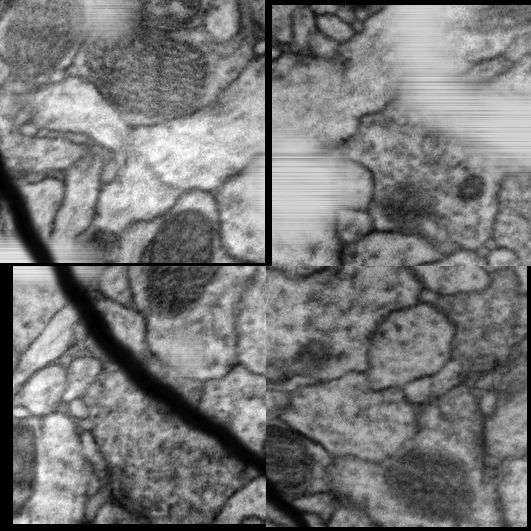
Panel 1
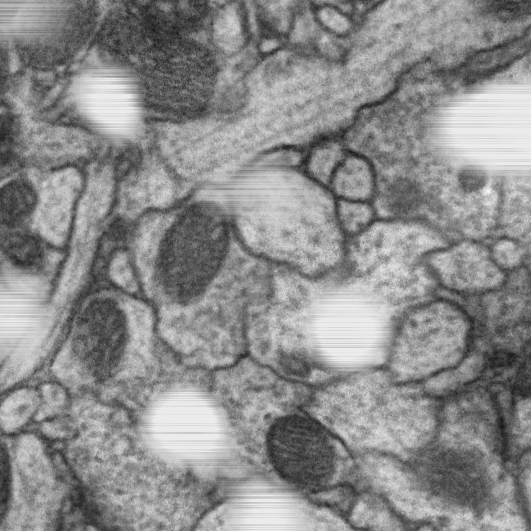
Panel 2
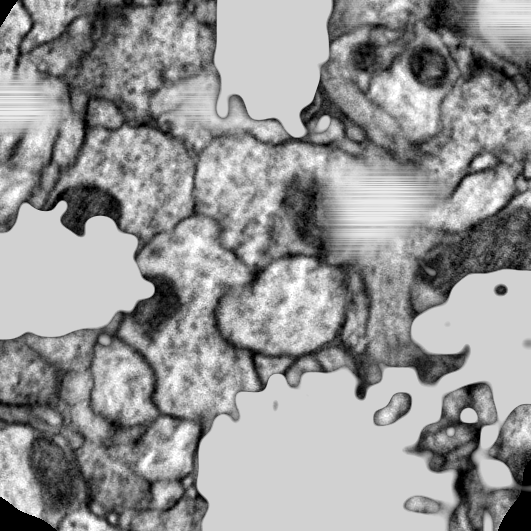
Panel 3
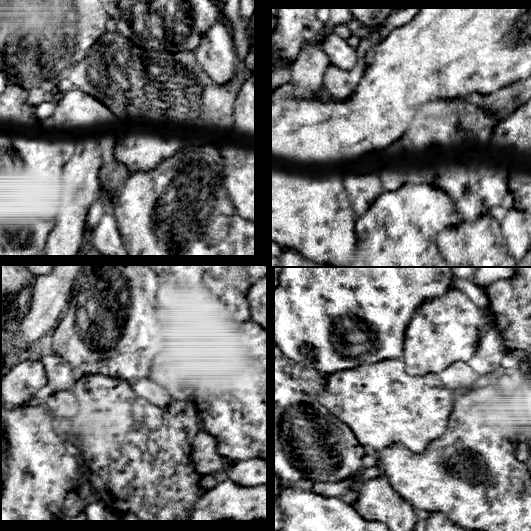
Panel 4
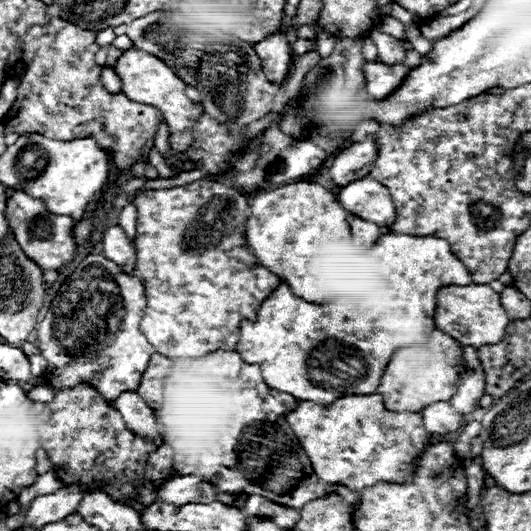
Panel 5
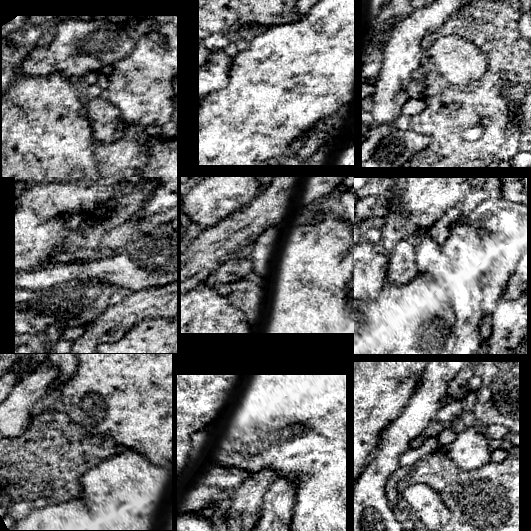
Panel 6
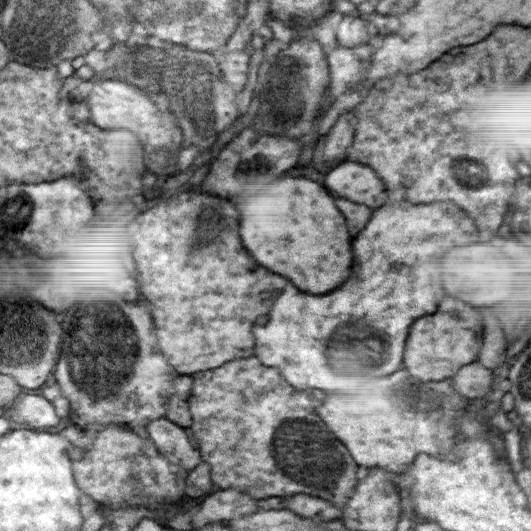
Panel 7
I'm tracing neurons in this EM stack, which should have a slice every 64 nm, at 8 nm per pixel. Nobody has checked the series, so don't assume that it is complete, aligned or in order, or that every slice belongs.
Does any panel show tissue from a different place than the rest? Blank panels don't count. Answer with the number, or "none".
6

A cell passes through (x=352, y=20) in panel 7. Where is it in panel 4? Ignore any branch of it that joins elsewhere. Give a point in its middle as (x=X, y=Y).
(x=340, y=52)

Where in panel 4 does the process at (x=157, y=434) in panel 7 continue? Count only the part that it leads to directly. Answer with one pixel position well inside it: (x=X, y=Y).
(x=151, y=393)

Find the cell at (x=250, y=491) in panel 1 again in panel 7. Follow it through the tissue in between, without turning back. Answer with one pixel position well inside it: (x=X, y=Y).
(x=278, y=530)

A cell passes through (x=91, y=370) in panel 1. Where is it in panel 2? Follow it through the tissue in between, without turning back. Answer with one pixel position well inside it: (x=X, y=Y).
(x=53, y=398)

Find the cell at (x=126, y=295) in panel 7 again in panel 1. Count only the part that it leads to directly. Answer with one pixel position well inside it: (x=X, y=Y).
(x=113, y=281)

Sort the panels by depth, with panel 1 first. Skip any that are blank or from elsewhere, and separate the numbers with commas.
1, 2, 4, 3, 5, 7

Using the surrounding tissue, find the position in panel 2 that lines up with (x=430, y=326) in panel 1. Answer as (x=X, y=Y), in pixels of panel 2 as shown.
(x=445, y=322)

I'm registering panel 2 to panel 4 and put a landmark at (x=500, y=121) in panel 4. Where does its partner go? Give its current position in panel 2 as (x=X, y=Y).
(x=495, y=71)

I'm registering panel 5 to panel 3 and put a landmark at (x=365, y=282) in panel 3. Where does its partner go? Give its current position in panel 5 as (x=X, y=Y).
(x=256, y=165)

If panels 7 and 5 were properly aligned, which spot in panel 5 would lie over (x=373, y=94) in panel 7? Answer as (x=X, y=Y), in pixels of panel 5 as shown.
(x=404, y=118)

